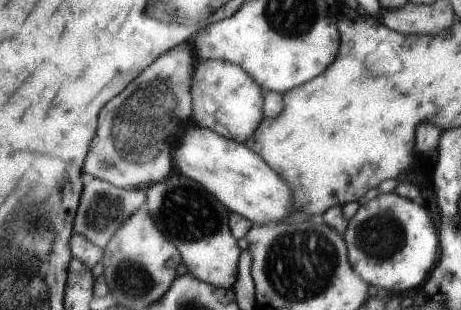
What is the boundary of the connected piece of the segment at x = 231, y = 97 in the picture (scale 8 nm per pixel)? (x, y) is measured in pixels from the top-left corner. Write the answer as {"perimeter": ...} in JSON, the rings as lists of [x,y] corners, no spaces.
{"perimeter":[[[206,59],[194,70],[194,120],[197,126],[244,144],[264,121],[265,90],[240,65],[227,60]]]}

